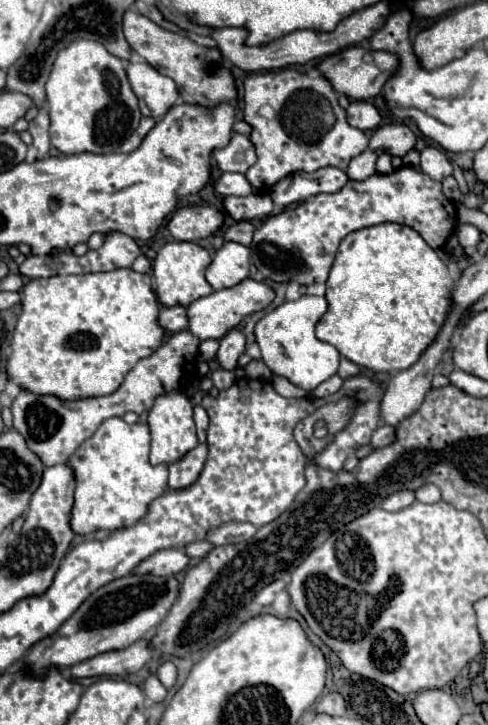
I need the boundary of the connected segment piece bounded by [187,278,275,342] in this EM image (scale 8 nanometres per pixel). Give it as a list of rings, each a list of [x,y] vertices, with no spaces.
[[[245,278],[243,282],[239,282],[233,288],[223,288],[217,292],[211,292],[205,298],[195,300],[193,304],[189,304],[187,314],[189,314],[189,330],[203,342],[203,340],[219,340],[223,338],[229,330],[233,330],[245,316],[255,314],[259,310],[265,310],[275,298],[275,290],[259,280],[253,278]]]

